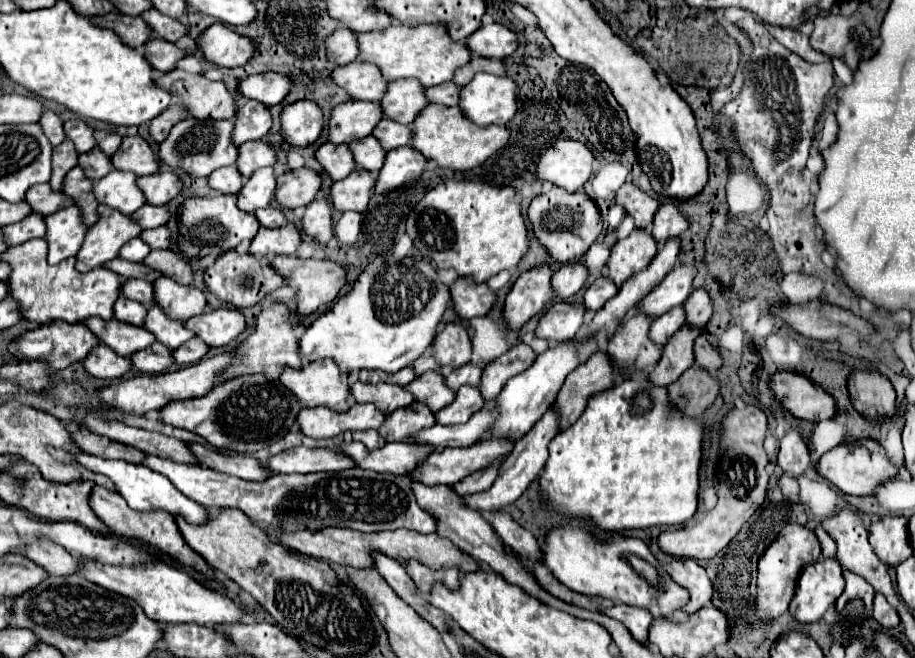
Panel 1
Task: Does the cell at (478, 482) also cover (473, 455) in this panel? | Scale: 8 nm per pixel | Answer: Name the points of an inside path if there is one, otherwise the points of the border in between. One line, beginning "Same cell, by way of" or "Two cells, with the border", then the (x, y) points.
Two cells, with the border (451, 487), (456, 482), (460, 482), (462, 478), (488, 468), (495, 461), (503, 459)

